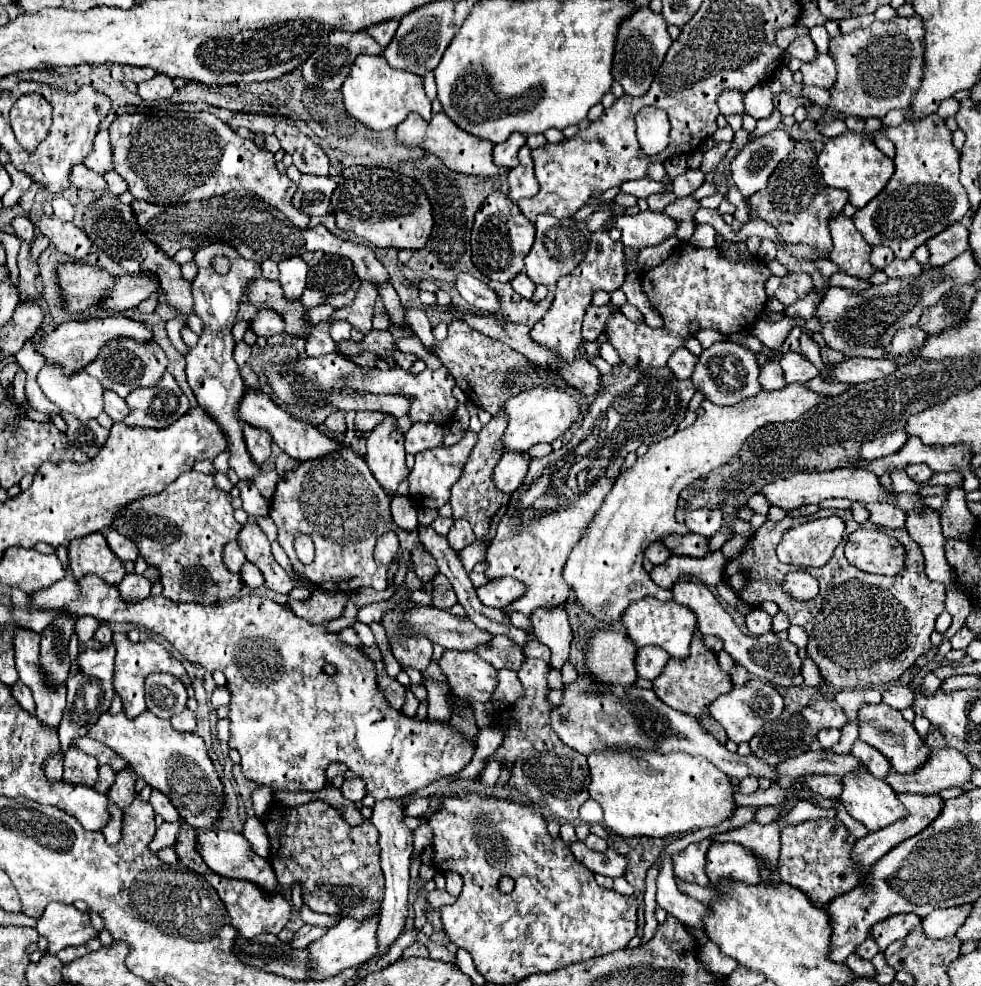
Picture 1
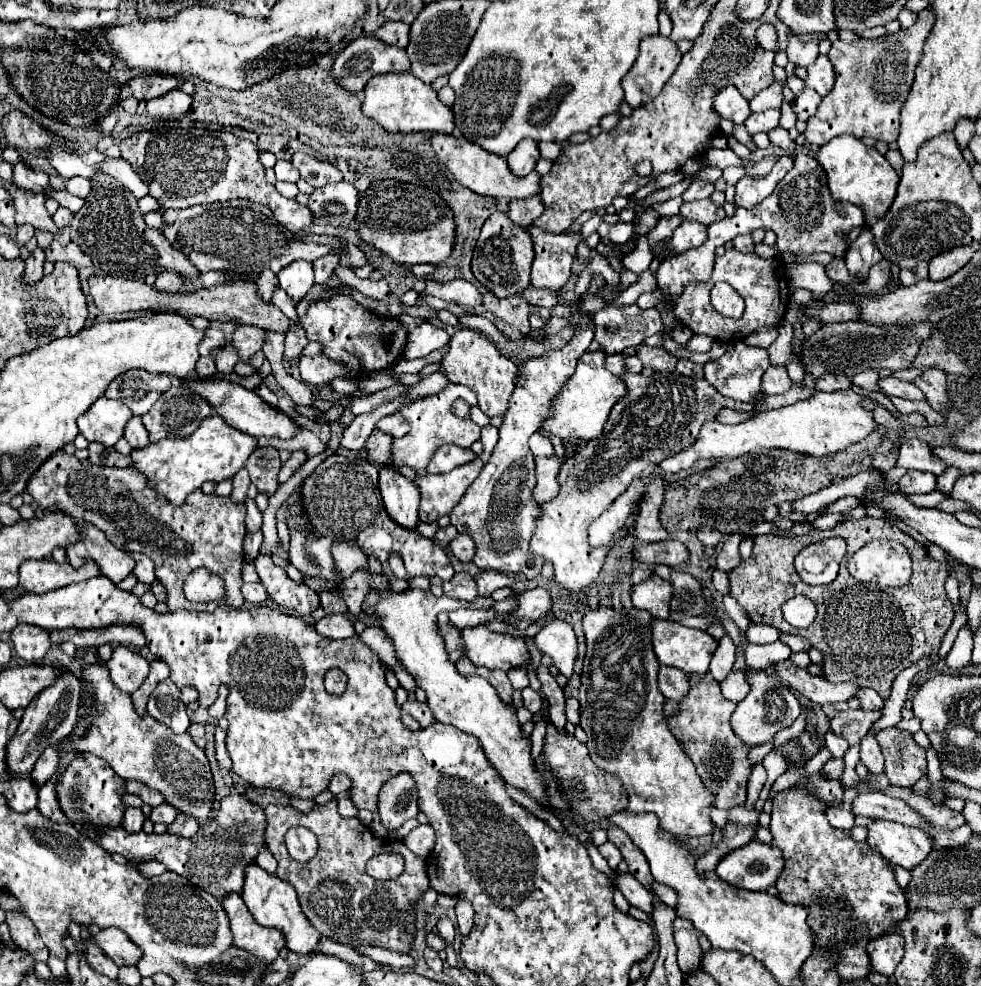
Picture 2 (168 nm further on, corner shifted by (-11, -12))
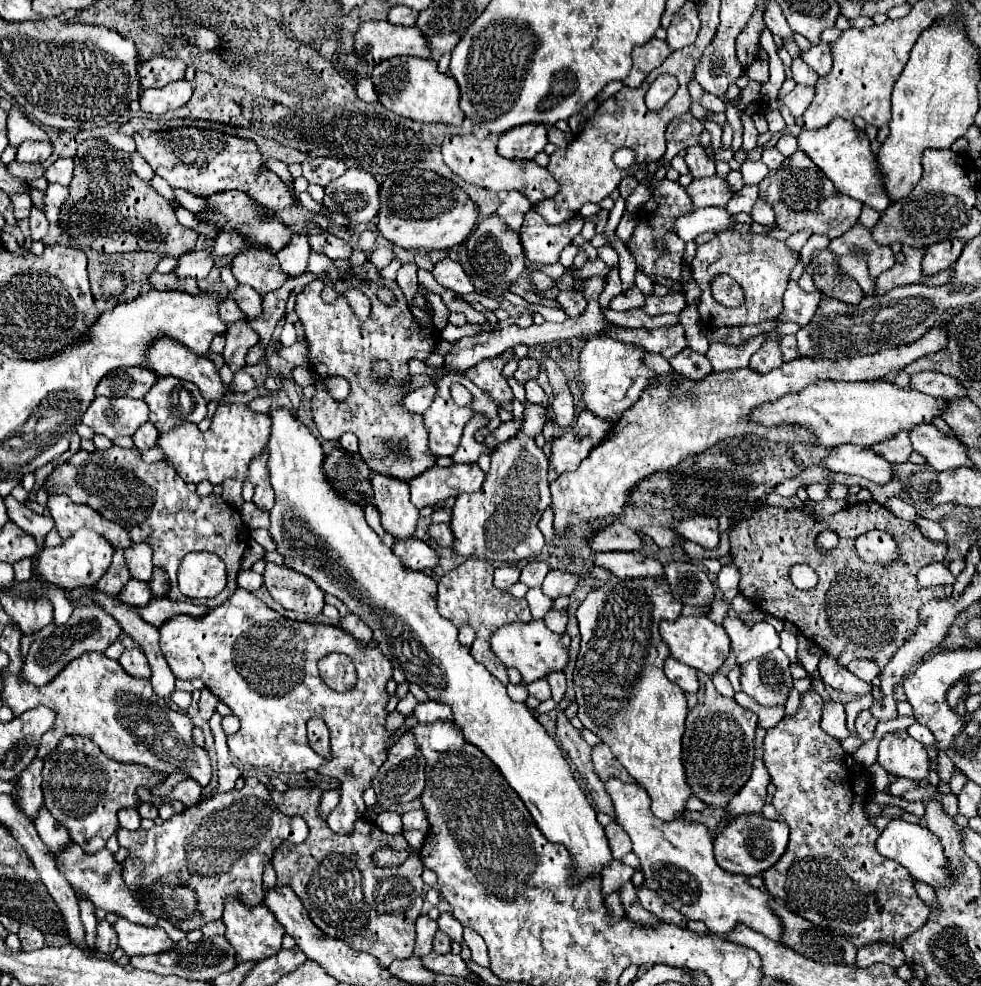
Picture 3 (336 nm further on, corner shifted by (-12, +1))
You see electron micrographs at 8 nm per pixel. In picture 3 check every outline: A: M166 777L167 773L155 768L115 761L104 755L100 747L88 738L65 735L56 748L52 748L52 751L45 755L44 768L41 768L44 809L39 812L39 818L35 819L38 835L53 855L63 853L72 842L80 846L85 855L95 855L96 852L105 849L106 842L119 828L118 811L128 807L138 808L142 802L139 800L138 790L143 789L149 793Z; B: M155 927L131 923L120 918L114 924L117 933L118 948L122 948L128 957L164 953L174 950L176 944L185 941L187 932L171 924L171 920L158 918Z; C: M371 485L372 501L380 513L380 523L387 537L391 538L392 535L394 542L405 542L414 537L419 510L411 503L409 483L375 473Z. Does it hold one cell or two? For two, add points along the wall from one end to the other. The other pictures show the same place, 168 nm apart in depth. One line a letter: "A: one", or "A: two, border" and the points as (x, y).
A: two, border (44, 809), (67, 831), (67, 835), (72, 841)
B: two, border (156, 926), (158, 925), (175, 944)
C: one

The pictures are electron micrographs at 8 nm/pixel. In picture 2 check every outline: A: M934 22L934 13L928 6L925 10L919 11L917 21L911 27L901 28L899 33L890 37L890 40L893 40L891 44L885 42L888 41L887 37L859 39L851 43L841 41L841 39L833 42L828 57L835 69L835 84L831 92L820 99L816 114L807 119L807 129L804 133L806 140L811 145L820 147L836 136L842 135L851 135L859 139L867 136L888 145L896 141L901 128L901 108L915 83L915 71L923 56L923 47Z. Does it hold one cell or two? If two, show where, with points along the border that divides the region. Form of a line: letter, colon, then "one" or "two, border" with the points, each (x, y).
A: one

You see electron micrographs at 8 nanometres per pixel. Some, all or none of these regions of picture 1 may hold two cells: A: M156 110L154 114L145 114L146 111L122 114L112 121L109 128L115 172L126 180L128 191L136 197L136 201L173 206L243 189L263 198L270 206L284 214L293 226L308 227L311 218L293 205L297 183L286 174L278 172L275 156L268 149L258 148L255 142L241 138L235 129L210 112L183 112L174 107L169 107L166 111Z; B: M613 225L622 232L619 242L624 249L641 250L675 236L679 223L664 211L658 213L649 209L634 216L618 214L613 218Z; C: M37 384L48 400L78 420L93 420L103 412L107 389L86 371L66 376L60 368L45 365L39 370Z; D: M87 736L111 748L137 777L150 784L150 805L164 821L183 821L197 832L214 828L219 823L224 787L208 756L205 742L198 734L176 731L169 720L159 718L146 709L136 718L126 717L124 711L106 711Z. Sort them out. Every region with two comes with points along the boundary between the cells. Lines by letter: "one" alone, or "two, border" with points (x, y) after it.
A: one
B: one
C: one
D: two, border (152, 789), (158, 789), (167, 798), (181, 820)

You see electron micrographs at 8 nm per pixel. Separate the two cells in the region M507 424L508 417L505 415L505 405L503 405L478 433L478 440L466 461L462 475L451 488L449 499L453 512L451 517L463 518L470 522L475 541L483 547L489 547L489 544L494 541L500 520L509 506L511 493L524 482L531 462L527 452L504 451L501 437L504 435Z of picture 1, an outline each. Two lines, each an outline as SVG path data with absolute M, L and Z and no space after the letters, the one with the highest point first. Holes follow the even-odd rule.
M503 405L501 410L496 415L492 415L490 422L482 427L482 431L478 433L478 440L466 461L462 475L451 488L449 499L453 512L451 517L453 519L463 518L470 522L475 541L483 547L489 547L489 544L494 541L500 520L509 506L509 500L511 500L511 494L500 492L491 478L493 468L496 468L504 453L501 437L504 435L507 424L508 417L505 415L505 405Z
M504 451L491 477L496 488L507 494L515 492L524 482L530 462L527 452Z

